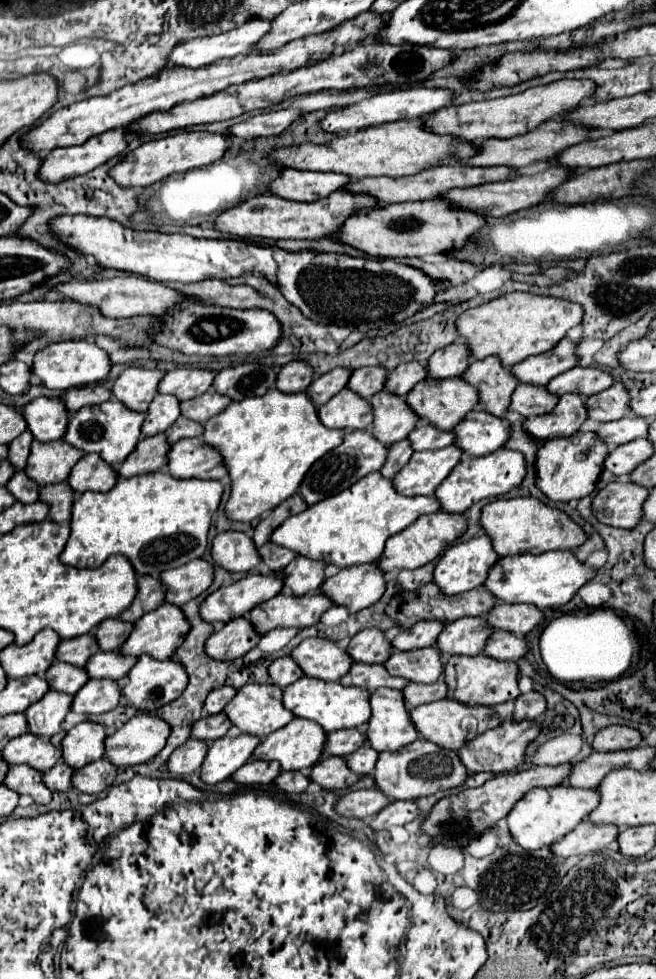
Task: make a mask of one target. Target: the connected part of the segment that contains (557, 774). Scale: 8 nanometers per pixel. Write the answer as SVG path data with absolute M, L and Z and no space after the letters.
M570 764L532 766L530 770L522 770L522 772L514 772L514 774L500 774L500 776L490 778L486 784L482 784L478 788L470 788L470 790L462 790L458 794L446 796L432 808L432 812L424 820L424 824L422 824L424 834L432 836L434 844L442 842L442 844L448 844L454 848L462 848L472 838L480 836L486 828L494 826L500 818L504 818L528 790L538 788L538 786L556 786L556 784L564 782L568 778L570 768L572 768Z

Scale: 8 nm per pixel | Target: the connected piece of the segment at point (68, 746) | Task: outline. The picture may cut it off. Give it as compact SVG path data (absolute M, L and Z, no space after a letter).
M80 722L62 740L62 758L72 768L82 768L90 762L96 762L104 754L106 728L100 722Z

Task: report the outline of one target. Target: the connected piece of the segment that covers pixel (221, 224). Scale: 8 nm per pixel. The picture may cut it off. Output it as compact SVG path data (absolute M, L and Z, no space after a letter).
M336 190L328 198L322 198L316 202L292 202L292 200L272 196L272 194L262 194L222 212L214 220L214 226L216 230L230 234L230 236L238 236L238 238L254 238L254 236L272 238L272 240L324 238L324 236L334 234L354 210L372 208L374 204L376 204L376 198L372 196L352 194L344 190Z

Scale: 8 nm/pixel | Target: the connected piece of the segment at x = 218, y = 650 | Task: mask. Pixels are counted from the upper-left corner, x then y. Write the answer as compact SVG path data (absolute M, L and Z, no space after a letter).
M234 618L208 638L206 652L216 660L234 660L250 652L258 642L260 634L248 618Z

